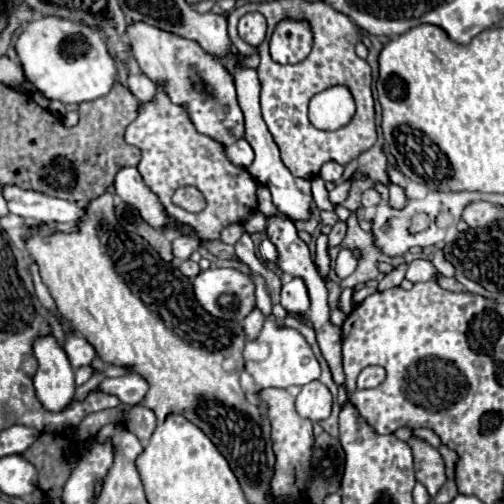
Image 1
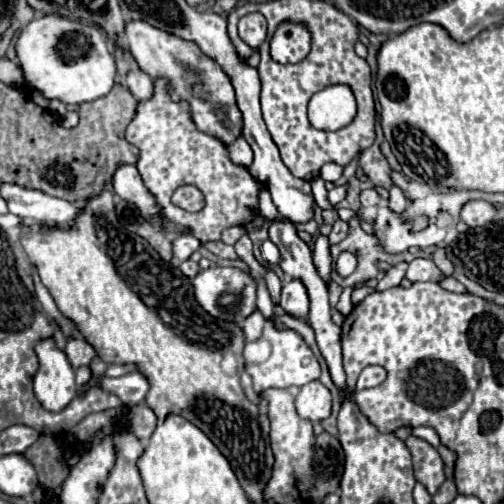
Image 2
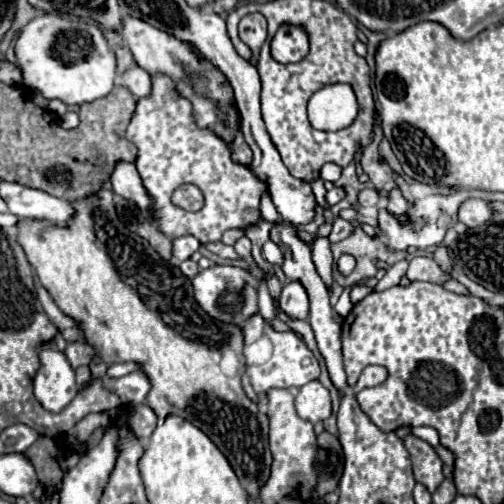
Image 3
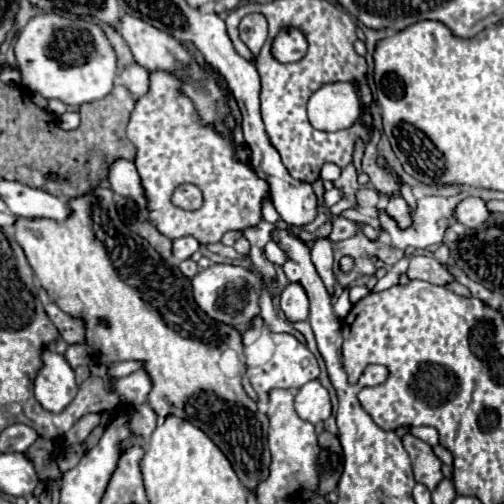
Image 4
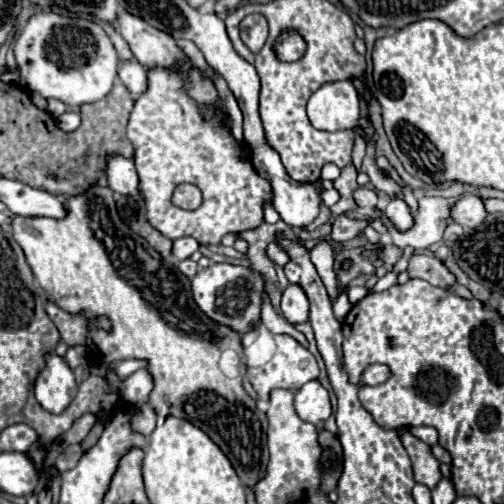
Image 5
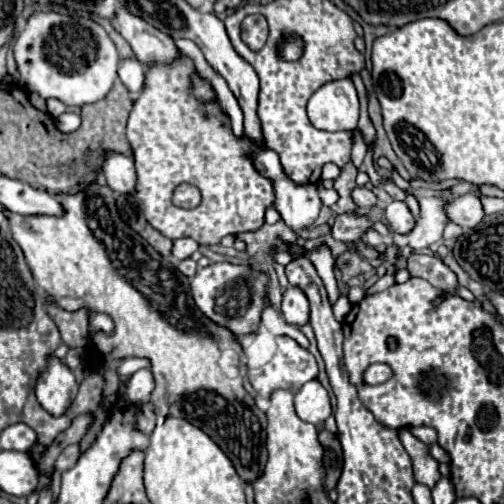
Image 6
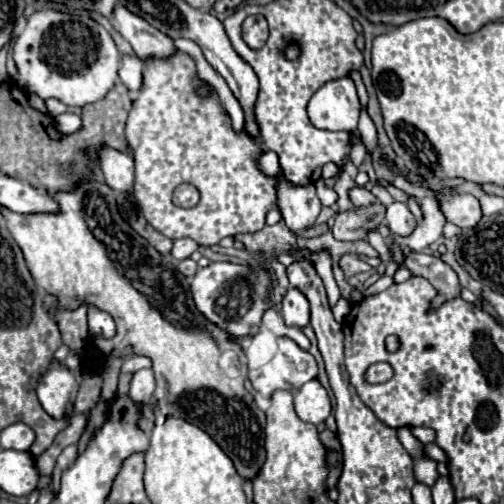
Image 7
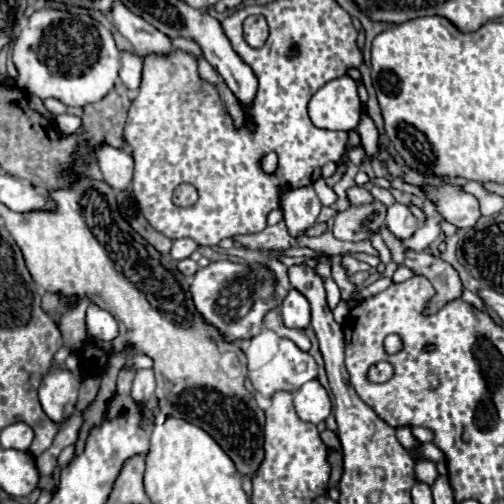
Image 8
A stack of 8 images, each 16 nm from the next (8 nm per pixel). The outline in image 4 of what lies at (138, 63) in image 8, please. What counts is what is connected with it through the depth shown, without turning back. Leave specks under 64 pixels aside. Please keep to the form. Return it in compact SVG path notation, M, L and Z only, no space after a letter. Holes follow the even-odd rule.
M136 62L122 68L120 80L134 96L142 96L148 92L148 72L144 68L140 68L140 64L136 64Z

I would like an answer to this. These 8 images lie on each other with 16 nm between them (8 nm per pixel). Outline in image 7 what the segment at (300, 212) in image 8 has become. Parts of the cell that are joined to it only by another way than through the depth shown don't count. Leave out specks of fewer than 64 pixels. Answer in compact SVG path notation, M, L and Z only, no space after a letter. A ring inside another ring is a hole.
M280 182L278 208L280 208L290 232L298 234L298 232L314 226L322 204L320 204L320 198L316 196L316 190L312 184L304 186L304 188L292 188L292 184Z

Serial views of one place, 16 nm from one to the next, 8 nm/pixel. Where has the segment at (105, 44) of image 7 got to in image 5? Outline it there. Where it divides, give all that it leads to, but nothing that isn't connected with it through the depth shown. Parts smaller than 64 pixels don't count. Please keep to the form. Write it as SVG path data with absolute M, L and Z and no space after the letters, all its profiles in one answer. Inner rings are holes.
M56 12L34 14L14 44L14 58L24 90L38 92L42 98L62 100L68 106L102 100L112 90L118 76L118 54L114 44L100 24L84 16L64 16ZM70 62L86 64L70 68Z

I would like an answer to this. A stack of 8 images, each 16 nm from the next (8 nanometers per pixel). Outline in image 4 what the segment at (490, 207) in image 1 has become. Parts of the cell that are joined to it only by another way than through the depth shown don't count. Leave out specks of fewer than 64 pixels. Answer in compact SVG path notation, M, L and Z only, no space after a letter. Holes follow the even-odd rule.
M466 196L466 198L460 200L458 206L454 208L454 218L456 218L456 222L460 222L462 226L468 226L468 228L480 226L488 216L490 216L490 212L486 210L484 200L474 198L474 196Z

